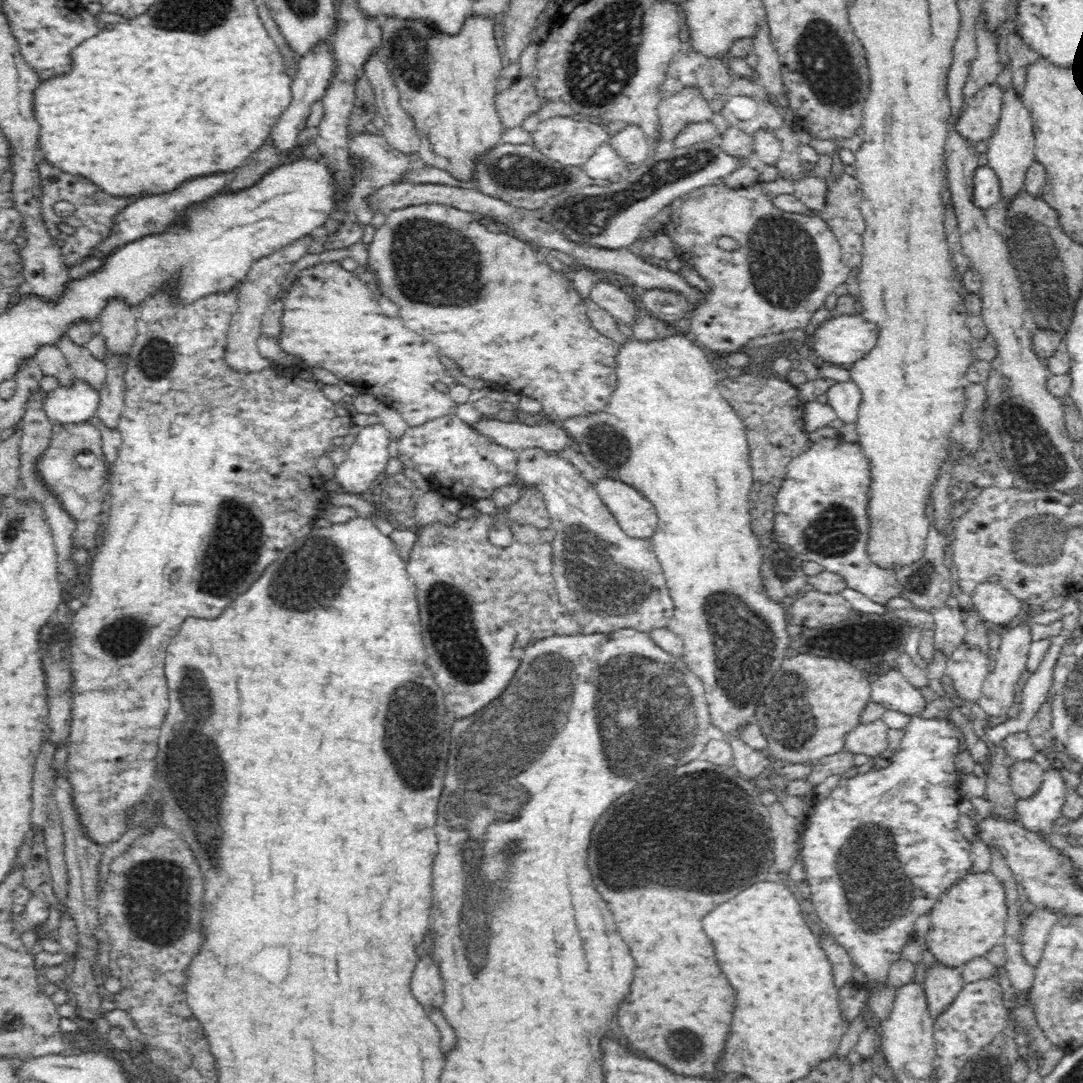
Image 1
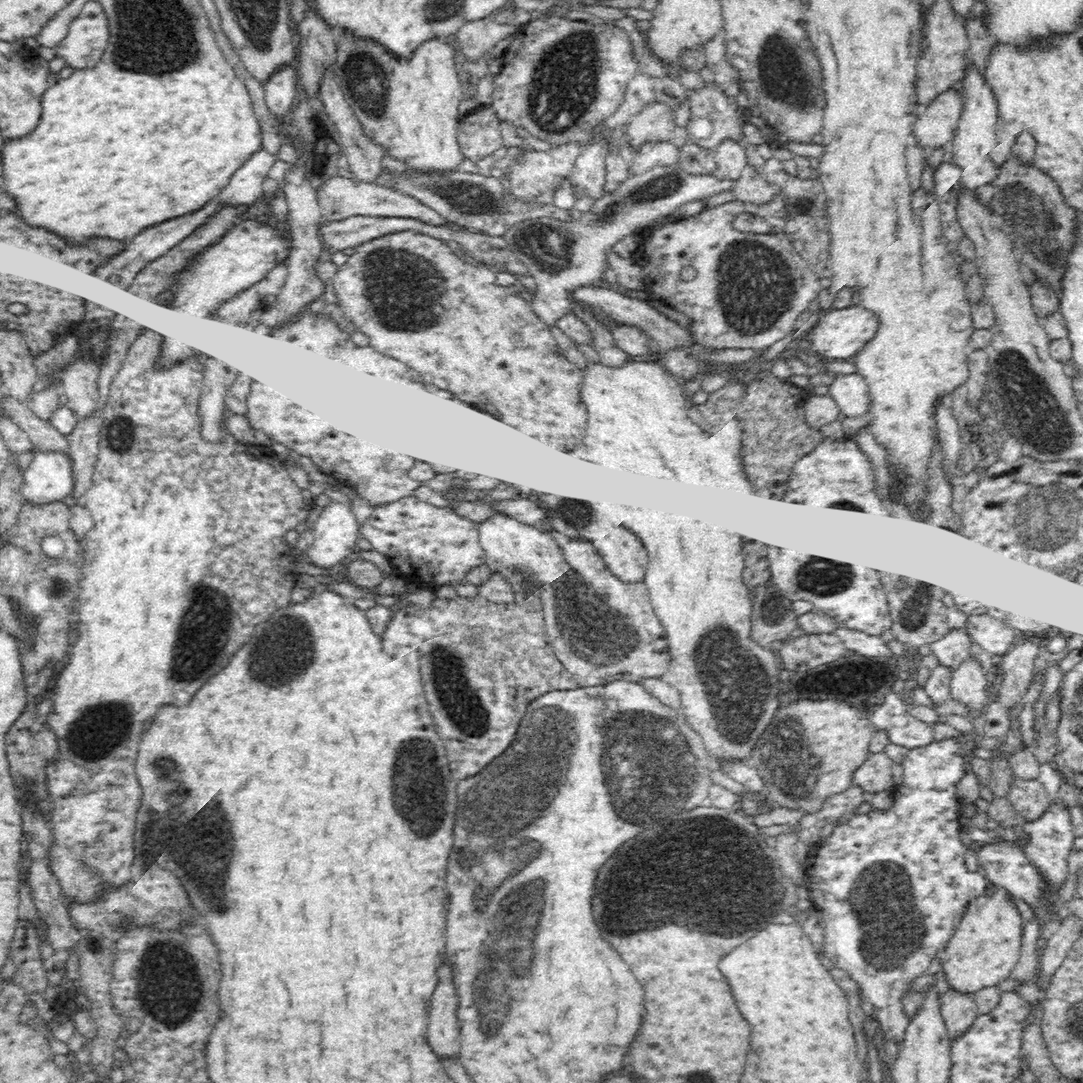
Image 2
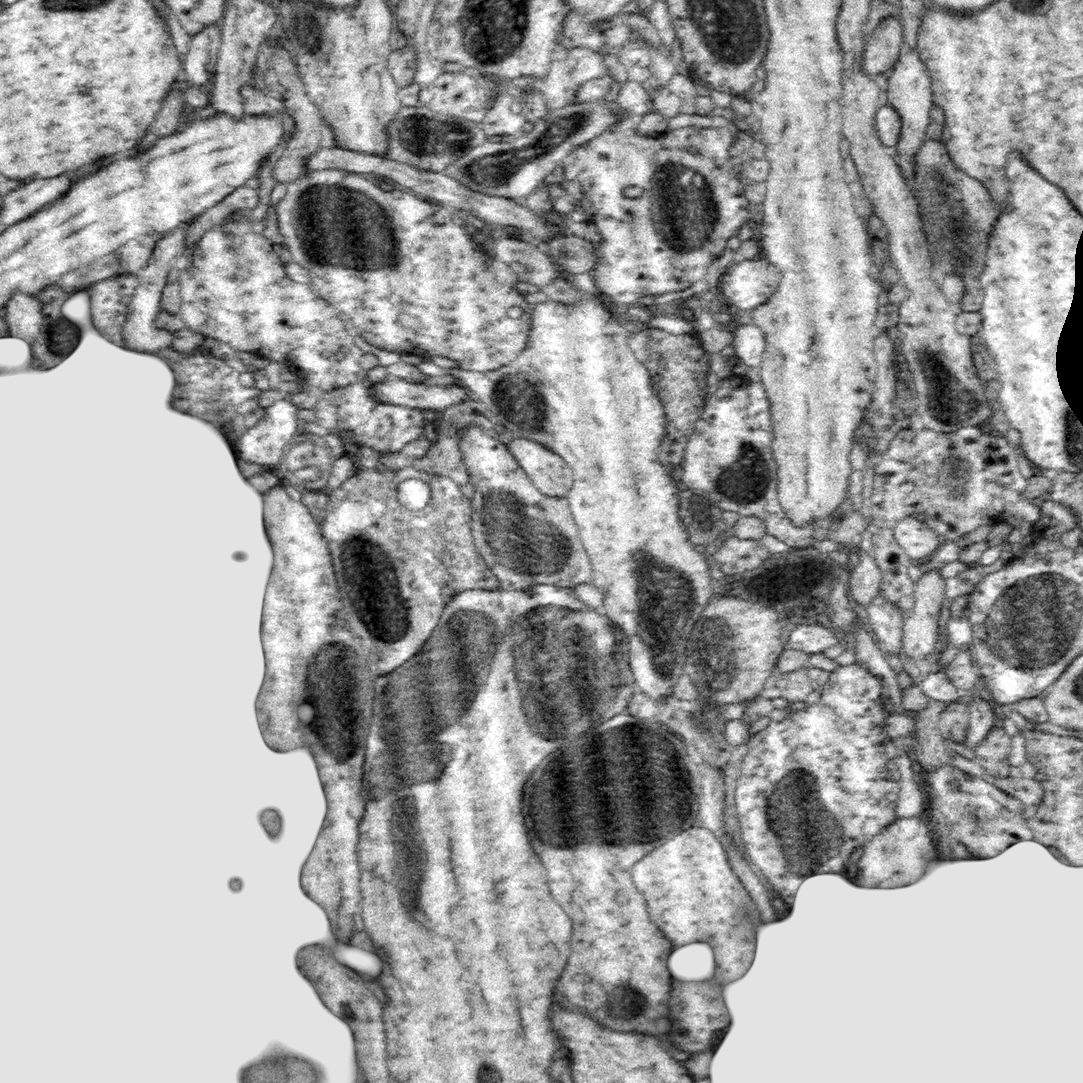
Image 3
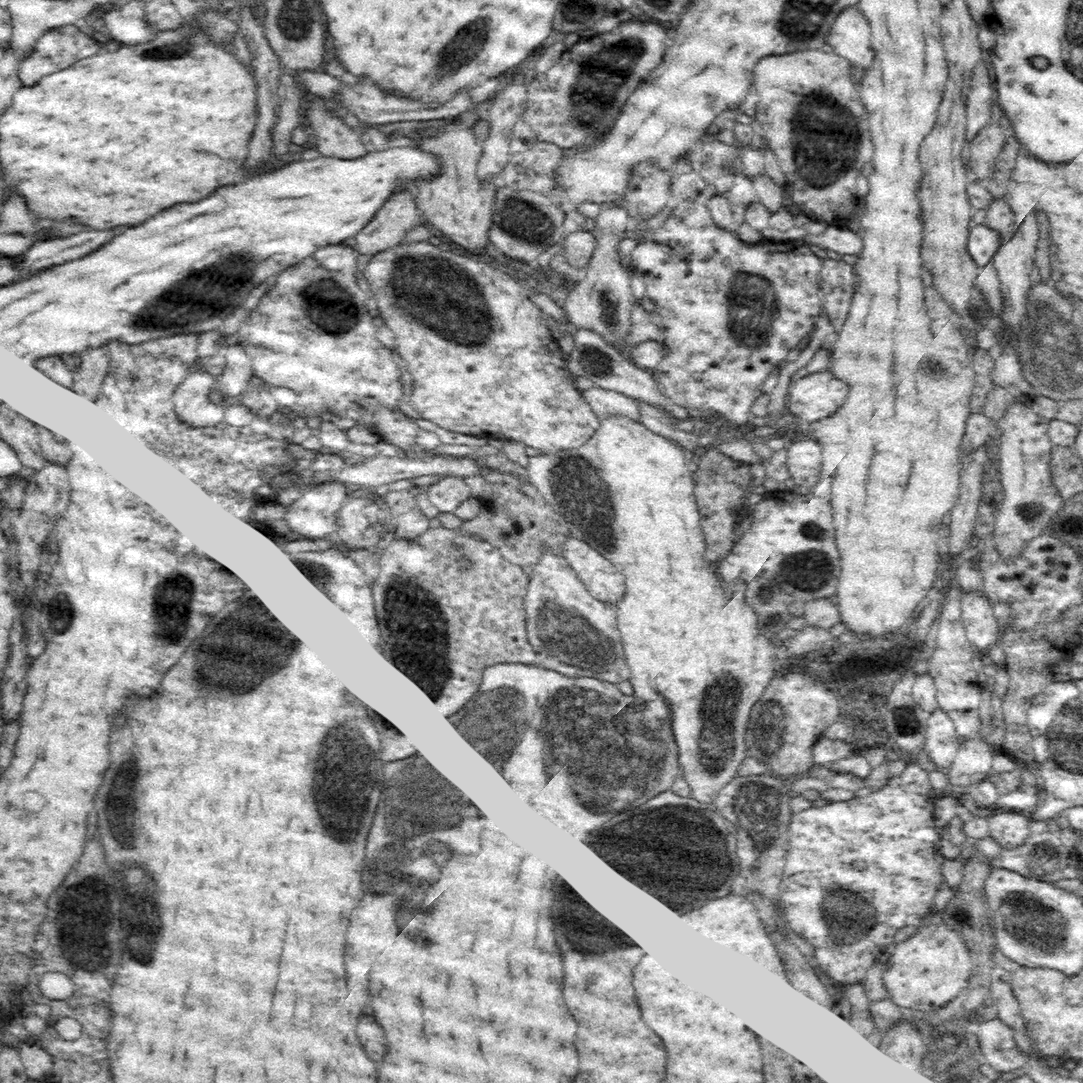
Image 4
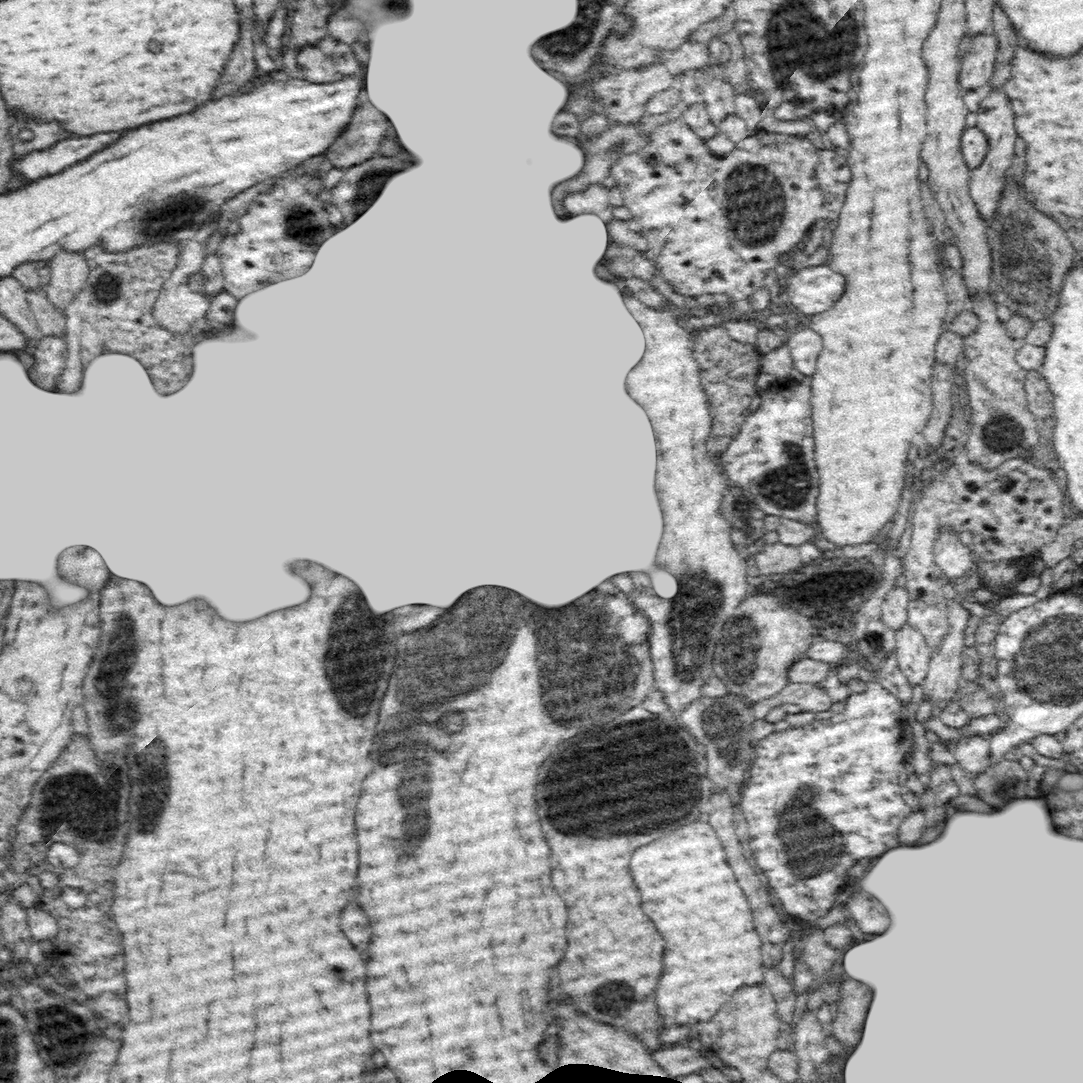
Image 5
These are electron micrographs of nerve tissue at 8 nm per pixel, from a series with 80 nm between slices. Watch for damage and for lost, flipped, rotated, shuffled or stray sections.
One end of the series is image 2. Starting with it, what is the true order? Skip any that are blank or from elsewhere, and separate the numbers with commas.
2, 1, 3, 5, 4

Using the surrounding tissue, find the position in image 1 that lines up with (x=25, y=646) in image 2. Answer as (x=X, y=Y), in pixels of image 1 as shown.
(x=57, y=546)

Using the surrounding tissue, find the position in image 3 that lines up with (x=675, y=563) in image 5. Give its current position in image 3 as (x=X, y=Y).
(x=639, y=570)

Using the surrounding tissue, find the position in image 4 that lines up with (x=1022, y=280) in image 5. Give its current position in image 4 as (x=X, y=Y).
(x=1052, y=353)

